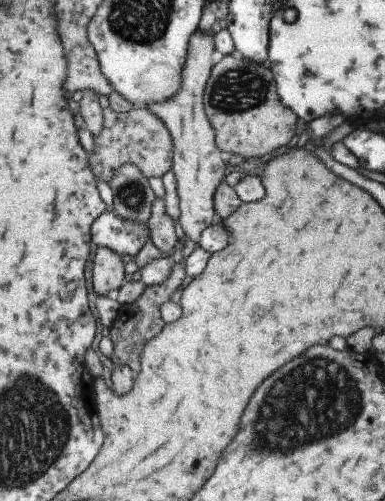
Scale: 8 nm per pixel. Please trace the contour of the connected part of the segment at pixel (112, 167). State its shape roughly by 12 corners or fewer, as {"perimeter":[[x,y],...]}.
{"perimeter":[[146,108],[103,110],[89,164],[109,183],[126,162],[162,178],[173,164],[164,122]]}

